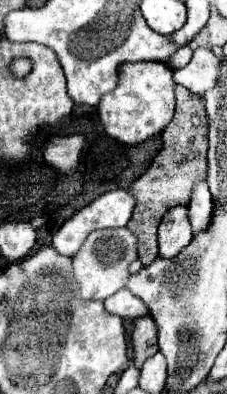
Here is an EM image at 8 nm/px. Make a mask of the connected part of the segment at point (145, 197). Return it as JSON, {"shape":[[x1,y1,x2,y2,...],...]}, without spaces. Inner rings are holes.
{"shape":[[176,87,176,115,162,131,162,141,164,147,154,157,150,169,130,187,130,193,136,197,136,209,126,227,138,237,138,257,142,265,150,265,158,255,156,229,162,215,176,205,188,205,192,197,192,185,206,179,208,113,200,95,190,93,186,87]]}

